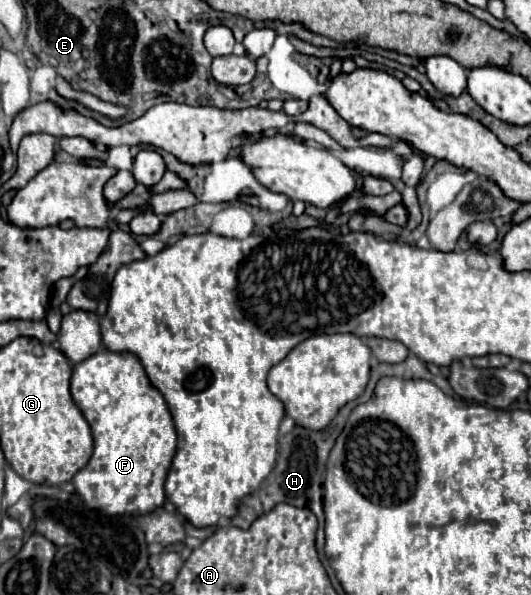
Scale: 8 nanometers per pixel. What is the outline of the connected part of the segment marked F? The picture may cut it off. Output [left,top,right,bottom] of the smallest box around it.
[71,349,177,515]

